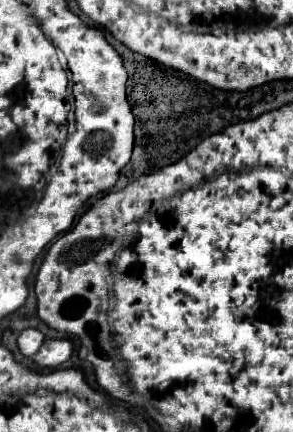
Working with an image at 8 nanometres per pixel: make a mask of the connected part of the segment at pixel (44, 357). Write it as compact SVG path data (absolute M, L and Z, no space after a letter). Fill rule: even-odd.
M53 338L53 340L47 340L31 360L41 368L55 368L63 364L71 354L73 354L73 344L69 340Z

